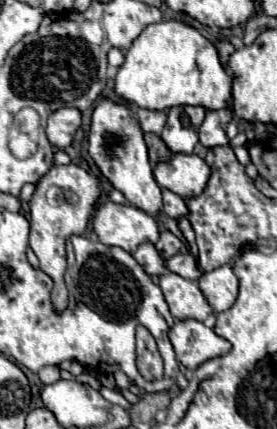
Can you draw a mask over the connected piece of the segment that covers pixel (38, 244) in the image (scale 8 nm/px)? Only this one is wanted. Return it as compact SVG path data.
M67 164L67 166L53 166L39 182L35 188L35 194L29 202L31 206L31 238L29 246L37 254L41 262L41 270L49 274L55 282L51 298L57 310L67 308L67 288L63 284L63 274L67 266L65 258L65 242L73 234L83 234L87 228L87 222L95 210L95 204L101 196L101 186L99 178L89 174L77 164Z

